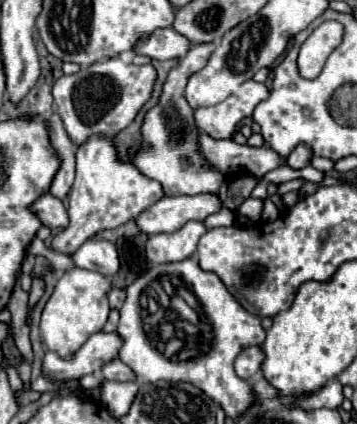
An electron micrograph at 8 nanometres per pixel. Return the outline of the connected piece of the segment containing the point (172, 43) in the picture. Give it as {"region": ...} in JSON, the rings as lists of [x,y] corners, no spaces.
{"region":[[[167,27],[167,29],[153,31],[147,41],[141,41],[135,47],[135,51],[139,55],[147,55],[151,59],[165,61],[165,59],[183,59],[183,55],[187,55],[189,47],[191,47],[191,43],[183,35],[179,35],[175,29]]]}

